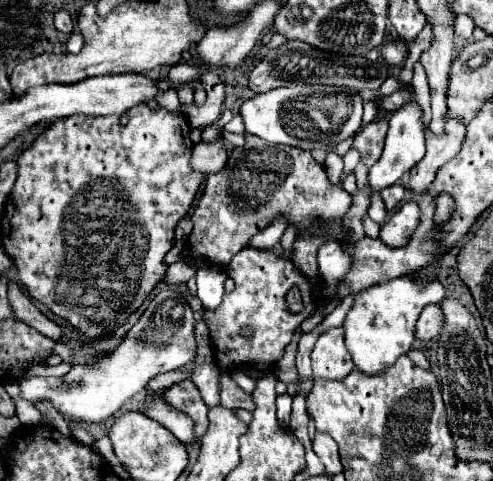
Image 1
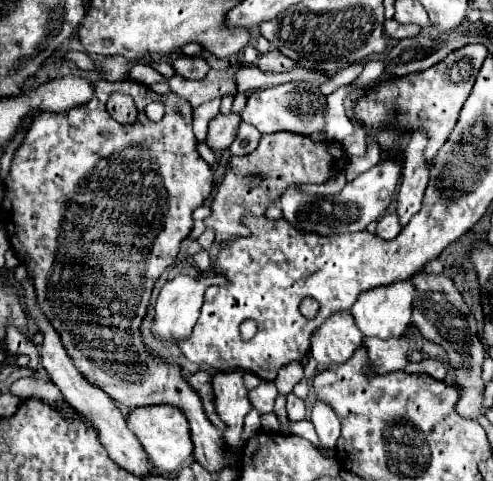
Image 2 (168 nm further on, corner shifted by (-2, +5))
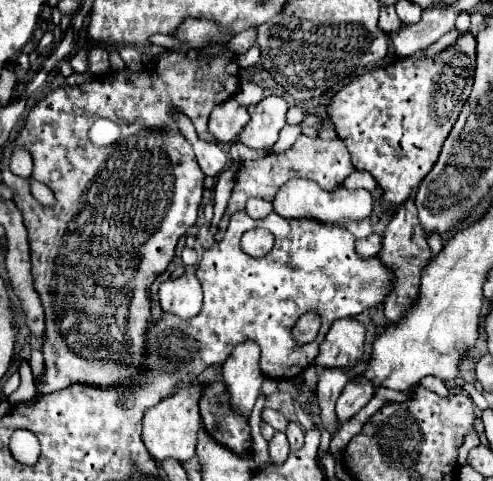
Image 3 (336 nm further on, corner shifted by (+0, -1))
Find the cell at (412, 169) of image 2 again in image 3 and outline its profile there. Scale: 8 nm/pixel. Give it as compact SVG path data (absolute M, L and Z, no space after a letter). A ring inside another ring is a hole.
M410 198L392 216L392 220L384 232L384 244L378 252L380 262L384 262L384 266L388 266L390 272L394 274L392 292L388 292L388 296L384 300L384 314L390 322L396 322L404 314L404 310L414 304L414 300L418 296L418 286L420 286L420 270L428 264L430 256L432 256L432 252L426 242L426 232L420 226L420 220L416 216L416 204Z

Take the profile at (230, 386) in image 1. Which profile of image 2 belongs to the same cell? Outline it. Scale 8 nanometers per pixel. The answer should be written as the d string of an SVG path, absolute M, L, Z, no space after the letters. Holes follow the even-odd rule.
M262 380L256 388L252 388L252 390L248 392L248 398L250 398L252 406L254 406L260 414L268 414L268 412L272 412L272 408L274 408L276 394L278 394L276 386L274 386L272 382L264 382L264 380Z

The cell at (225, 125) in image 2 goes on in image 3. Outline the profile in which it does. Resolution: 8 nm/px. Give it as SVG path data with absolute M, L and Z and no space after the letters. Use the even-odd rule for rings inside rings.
M228 98L226 102L218 104L212 110L208 128L220 144L228 144L228 142L236 140L236 136L248 124L248 120L250 120L248 110L244 106L240 106L234 98Z

